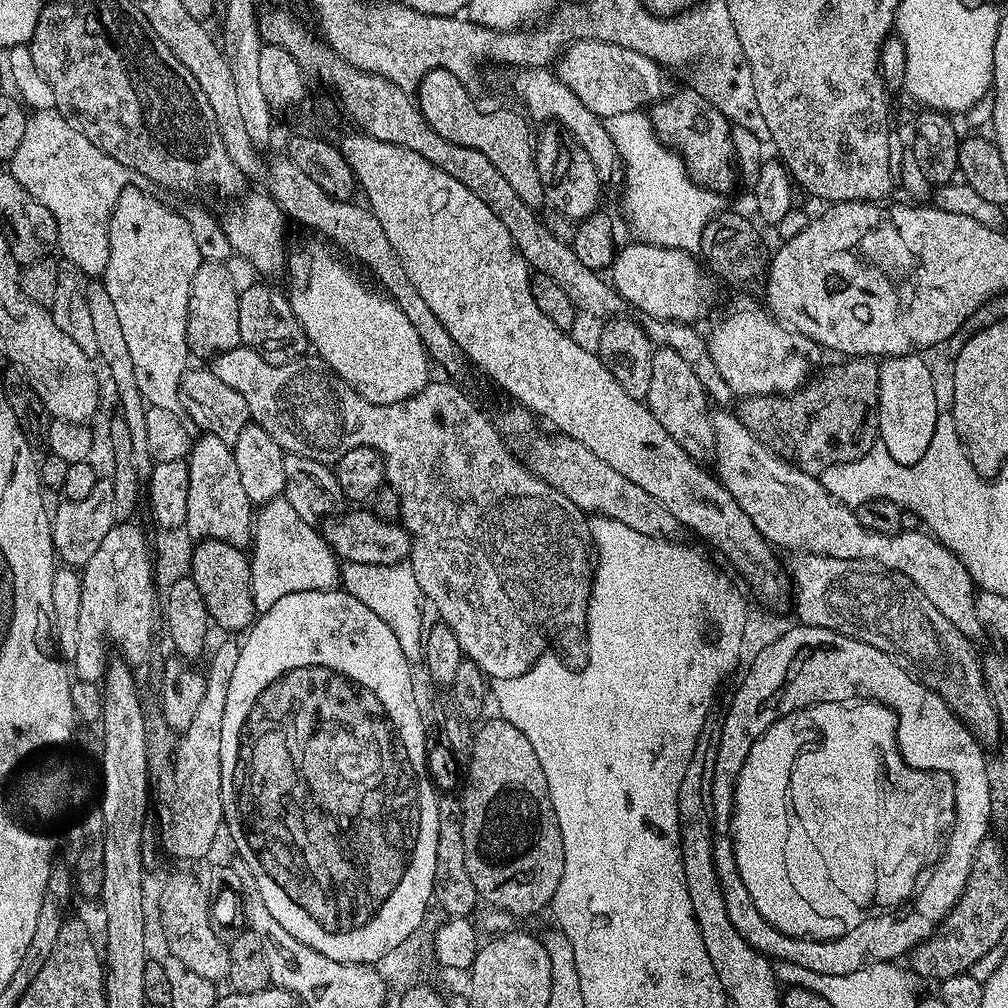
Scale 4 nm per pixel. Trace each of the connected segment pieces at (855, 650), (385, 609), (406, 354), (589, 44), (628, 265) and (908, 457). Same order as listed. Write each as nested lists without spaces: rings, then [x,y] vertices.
[[[836,632],[836,680],[832,680],[832,684],[836,684],[836,692],[820,692],[820,696],[816,696],[816,704],[845,702],[885,704],[896,715],[897,744],[906,764],[912,769],[922,769],[934,774],[936,774],[936,766],[940,766],[940,774],[942,774],[942,766],[948,758],[946,756],[948,754],[948,736],[960,730],[958,728],[960,717],[948,707],[947,702],[937,692],[921,684],[919,679],[899,659],[887,656],[882,650],[878,650],[866,642]]]
[[[345,563],[342,568],[342,588],[354,598],[358,598],[358,602],[370,606],[370,610],[374,610],[374,614],[378,614],[378,618],[382,618],[382,622],[386,622],[390,630],[394,630],[394,638],[398,638],[398,646],[402,646],[402,654],[406,654],[408,662],[423,661],[426,635],[425,605],[422,603],[418,582],[407,563],[392,565]]]
[[[304,244],[293,256],[291,253],[289,266],[292,289],[287,289],[286,295],[308,335],[309,345],[314,352],[316,348],[315,355],[319,359],[325,360],[328,367],[333,368],[354,391],[362,394],[362,398],[375,404],[397,404],[422,391],[430,380],[428,354],[424,350],[422,338],[418,338],[418,330],[410,326],[410,318],[402,314],[395,300],[379,291],[371,292],[350,269],[343,268],[318,244]]]
[[[582,39],[569,43],[567,46],[569,48],[560,56],[558,75],[565,86],[574,90],[574,94],[578,94],[578,102],[582,102],[585,113],[592,115],[593,112],[594,115],[600,116],[599,118],[607,118],[614,114],[647,109],[653,102],[661,99],[660,74],[662,74],[662,68],[650,58],[610,42]]]
[[[631,243],[617,251],[610,267],[610,283],[623,296],[623,303],[633,304],[638,311],[656,320],[698,319],[708,308],[708,280],[701,261],[681,248]]]
[[[912,353],[908,356],[887,357],[878,366],[877,435],[879,439],[886,440],[892,456],[902,463],[915,464],[924,455],[941,414],[934,376],[924,359]]]

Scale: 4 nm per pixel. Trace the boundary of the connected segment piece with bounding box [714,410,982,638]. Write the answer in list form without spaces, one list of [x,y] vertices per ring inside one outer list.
[[[720,410],[715,413],[714,427],[716,429],[716,447],[714,457],[716,456],[715,475],[719,481],[724,484],[729,494],[737,500],[742,510],[750,516],[754,526],[760,531],[760,535],[769,545],[777,549],[789,548],[792,552],[807,554],[809,556],[829,556],[830,558],[846,558],[847,560],[867,560],[875,562],[879,567],[889,568],[914,582],[934,606],[946,618],[950,618],[953,626],[963,632],[965,636],[975,637],[975,632],[982,628],[980,618],[976,613],[976,601],[978,597],[977,589],[972,583],[972,575],[966,570],[966,566],[955,554],[941,544],[935,536],[927,531],[903,532],[899,531],[894,536],[882,536],[877,532],[866,530],[858,522],[855,511],[849,505],[841,504],[839,500],[834,499],[831,494],[824,489],[824,485],[813,473],[804,472],[795,467],[769,450],[765,444],[758,442],[754,434],[745,426],[739,418],[739,415]]]

